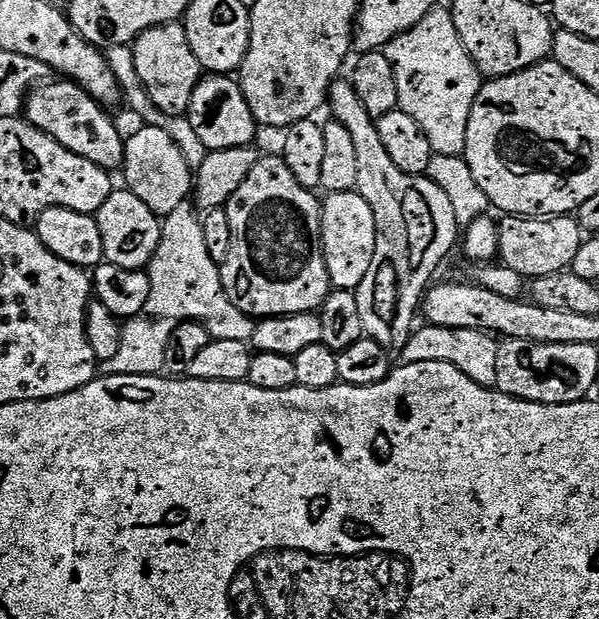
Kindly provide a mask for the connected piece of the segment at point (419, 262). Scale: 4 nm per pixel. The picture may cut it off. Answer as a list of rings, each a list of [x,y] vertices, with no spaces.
[[[338,78],[329,85],[329,95],[327,97],[327,108],[333,111],[332,119],[336,123],[347,126],[347,131],[351,134],[351,139],[355,142],[355,163],[357,168],[357,187],[355,191],[363,198],[363,202],[367,202],[367,206],[371,206],[371,210],[375,214],[375,254],[371,258],[371,270],[367,270],[363,282],[359,282],[359,286],[355,289],[357,301],[359,302],[359,318],[363,318],[363,326],[365,327],[365,336],[370,340],[379,342],[384,348],[390,350],[404,349],[405,344],[409,341],[411,333],[414,331],[415,323],[413,319],[419,316],[419,309],[423,304],[423,297],[431,287],[429,279],[433,276],[433,271],[440,266],[445,260],[445,255],[453,248],[453,243],[459,240],[459,225],[456,220],[455,209],[451,206],[451,200],[447,194],[440,189],[435,181],[429,179],[428,176],[408,176],[403,170],[399,170],[399,166],[395,166],[395,162],[391,162],[391,157],[387,155],[387,150],[383,147],[383,138],[379,138],[379,130],[377,129],[377,120],[371,114],[367,114],[367,110],[363,106],[363,102],[359,102],[359,94],[354,90],[352,83],[348,79]]]

